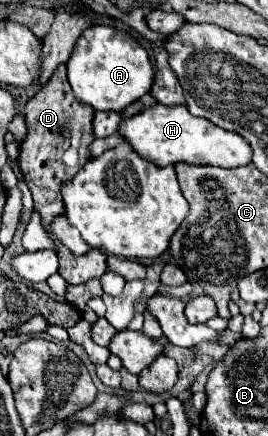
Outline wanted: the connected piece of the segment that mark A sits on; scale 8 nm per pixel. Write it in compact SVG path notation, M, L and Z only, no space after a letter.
M90 26L78 38L76 48L66 64L68 82L78 98L94 110L122 112L128 104L150 92L154 70L146 50L130 34L112 26Z

